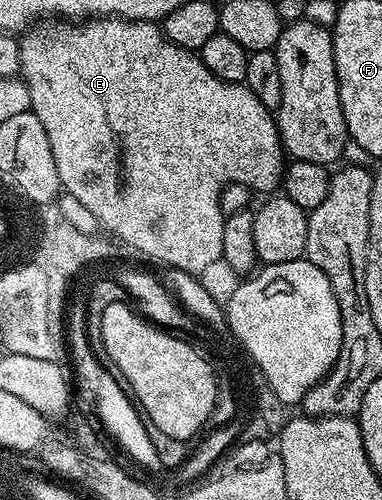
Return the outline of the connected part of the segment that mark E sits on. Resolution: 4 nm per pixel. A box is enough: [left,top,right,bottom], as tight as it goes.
[19,17,285,273]

